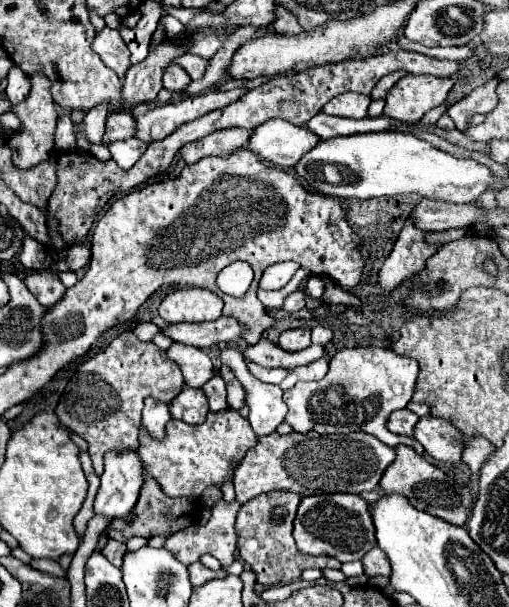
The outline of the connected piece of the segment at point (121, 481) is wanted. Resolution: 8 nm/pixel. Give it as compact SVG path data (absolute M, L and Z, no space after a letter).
M135 452L105 454L105 484L101 478L93 512L117 518L131 514L143 486L143 466Z

